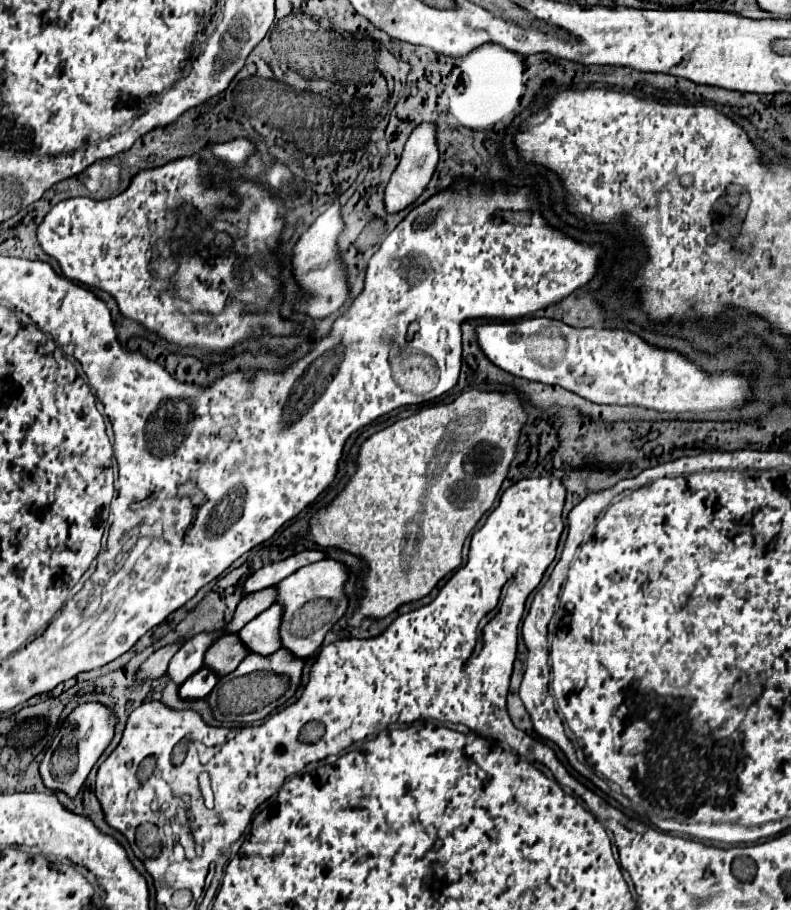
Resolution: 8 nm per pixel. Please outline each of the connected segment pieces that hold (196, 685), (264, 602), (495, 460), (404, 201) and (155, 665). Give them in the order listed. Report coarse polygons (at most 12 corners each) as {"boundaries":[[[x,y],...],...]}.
{"boundaries":[[[206,666],[192,674],[182,686],[182,698],[204,698],[220,676]],[[274,588],[246,594],[226,632],[242,630],[276,600]],[[463,391],[372,434],[310,524],[384,618],[462,564],[526,410]],[[436,124],[412,130],[386,186],[388,212],[424,192],[440,152]],[[182,642],[156,650],[138,670],[136,678],[158,678]]]}

